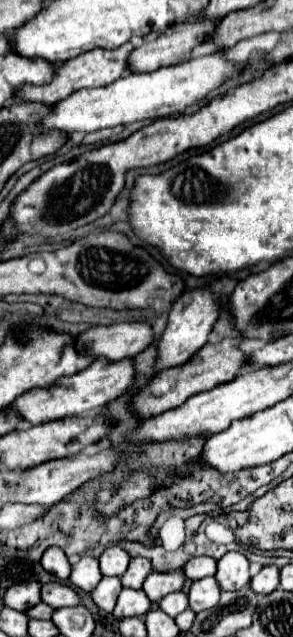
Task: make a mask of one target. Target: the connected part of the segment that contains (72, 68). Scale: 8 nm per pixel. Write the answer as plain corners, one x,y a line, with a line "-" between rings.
124,44
124,48
120,50
102,50
102,48
96,48
96,50
90,50
90,52
84,52
72,60
66,60
56,76
52,78
50,84
44,84
44,86
22,86
20,88
20,100
22,102
44,102
44,104
56,104
56,100
64,100
64,96
70,96
70,92
76,92
76,88
96,88
96,86
108,86
112,84
114,80
118,80
120,76
128,74
128,52
132,52
132,44

